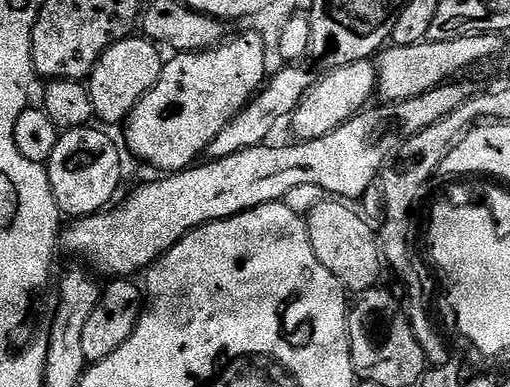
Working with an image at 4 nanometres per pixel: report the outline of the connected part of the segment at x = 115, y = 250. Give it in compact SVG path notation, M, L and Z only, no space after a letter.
M448 81L440 87L429 89L429 93L421 93L412 99L406 99L400 103L388 103L386 105L368 106L366 109L354 115L348 123L336 131L325 133L325 137L308 139L306 141L291 141L288 147L271 147L264 145L245 149L241 153L233 153L224 159L212 159L192 165L186 171L176 171L155 177L152 183L139 187L116 211L104 210L97 215L84 215L70 220L71 223L62 228L61 247L71 255L83 255L82 262L90 265L100 276L106 277L135 277L135 274L146 272L151 264L156 263L162 255L175 243L180 243L190 231L196 227L203 227L206 223L214 223L216 219L228 219L234 215L240 215L243 211L252 211L254 207L260 207L266 203L278 203L286 200L286 195L299 191L302 187L316 187L319 191L327 191L328 196L338 197L343 201L355 201L359 199L371 186L376 186L380 178L383 164L395 151L403 139L411 139L417 133L437 125L445 117L449 117L457 109L467 106L472 95L476 94L477 87L471 83L459 83L463 81Z

